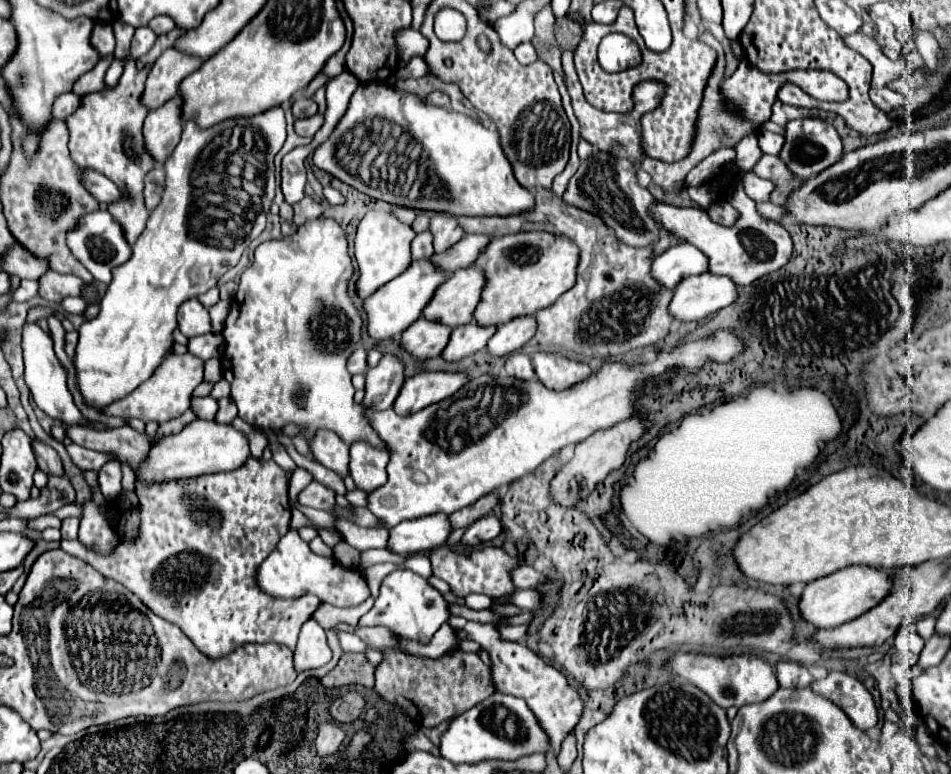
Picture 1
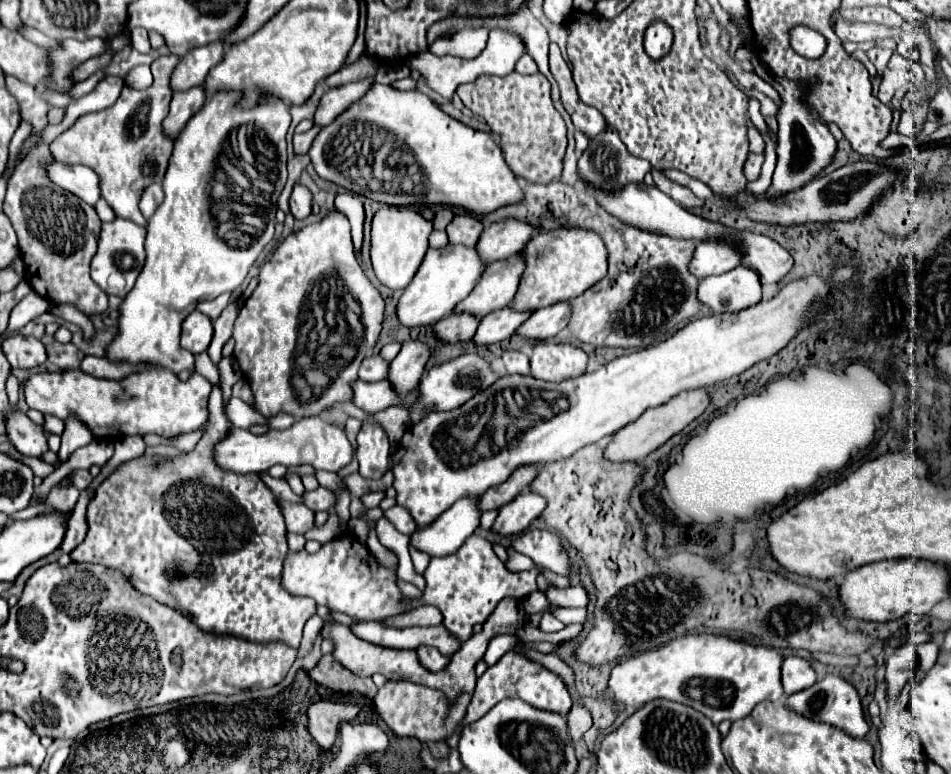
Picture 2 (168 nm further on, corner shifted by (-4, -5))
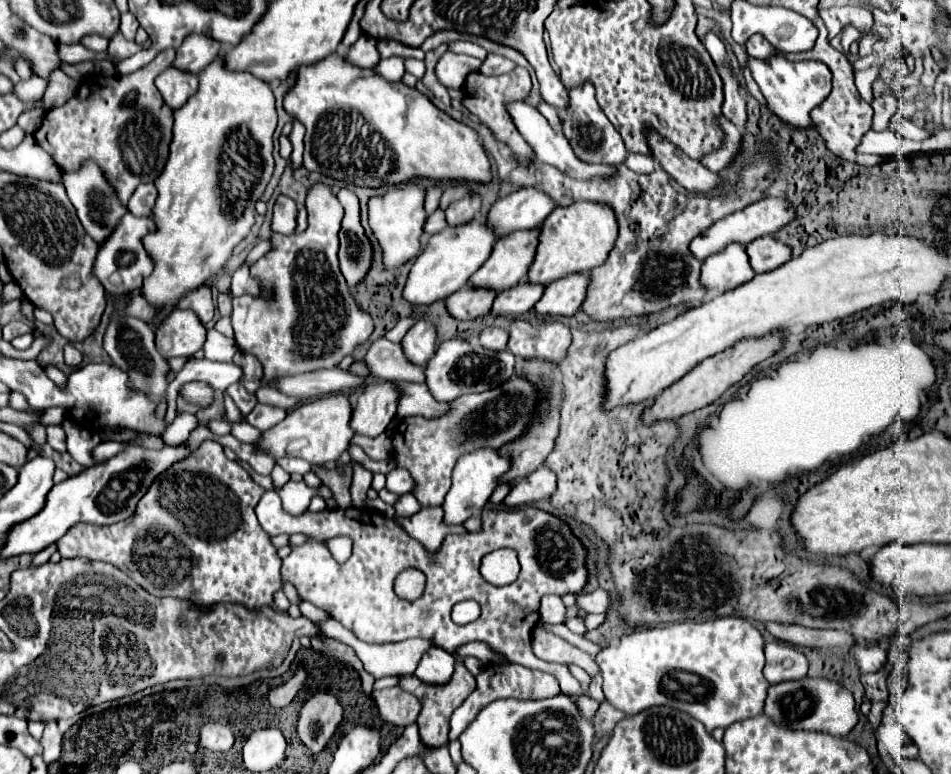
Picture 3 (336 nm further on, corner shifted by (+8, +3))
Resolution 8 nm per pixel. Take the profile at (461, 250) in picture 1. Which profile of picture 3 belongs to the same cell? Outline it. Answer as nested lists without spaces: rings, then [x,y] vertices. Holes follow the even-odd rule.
[[[521,188],[497,200],[491,206],[485,224],[499,238],[517,230],[531,230],[541,226],[553,208],[553,200],[541,190]]]

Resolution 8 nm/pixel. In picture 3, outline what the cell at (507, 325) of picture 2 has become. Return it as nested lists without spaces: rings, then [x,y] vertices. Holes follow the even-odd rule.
[[[521,280],[517,286],[497,294],[495,304],[491,306],[491,314],[493,316],[521,316],[529,312],[539,302],[541,296],[543,296],[543,286]]]

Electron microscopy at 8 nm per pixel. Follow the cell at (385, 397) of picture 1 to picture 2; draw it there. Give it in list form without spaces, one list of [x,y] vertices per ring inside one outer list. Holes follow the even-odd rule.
[[[405,342],[399,356],[391,362],[391,384],[395,384],[399,392],[409,392],[411,388],[417,388],[429,356],[429,346],[425,342]]]

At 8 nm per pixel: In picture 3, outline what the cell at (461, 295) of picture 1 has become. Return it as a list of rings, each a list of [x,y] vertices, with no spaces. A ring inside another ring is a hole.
[[[539,228],[529,232],[513,232],[499,238],[493,244],[493,252],[487,262],[471,276],[471,288],[495,288],[495,292],[507,290],[527,278],[529,264],[535,256]]]

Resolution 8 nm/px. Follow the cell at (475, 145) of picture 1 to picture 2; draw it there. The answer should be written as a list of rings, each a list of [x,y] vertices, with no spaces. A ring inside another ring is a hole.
[[[373,86],[363,98],[353,102],[329,126],[325,126],[313,140],[309,156],[315,172],[323,180],[335,182],[337,186],[343,186],[347,190],[355,188],[355,184],[351,184],[351,178],[331,162],[335,158],[333,140],[337,138],[341,128],[353,122],[387,128],[387,132],[395,134],[399,142],[411,148],[411,154],[415,156],[423,172],[423,204],[427,206],[455,206],[475,214],[489,214],[501,206],[523,200],[523,192],[515,182],[515,174],[505,164],[501,148],[487,132],[473,130],[459,120],[447,116],[429,96],[417,90],[401,92],[393,86]]]

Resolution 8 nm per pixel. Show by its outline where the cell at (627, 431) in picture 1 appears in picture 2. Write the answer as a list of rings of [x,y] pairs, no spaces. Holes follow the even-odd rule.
[[[697,388],[697,390],[681,392],[681,394],[673,396],[669,402],[643,412],[641,418],[637,418],[635,422],[627,424],[625,428],[621,428],[619,432],[613,434],[613,440],[605,448],[607,460],[643,460],[647,454],[651,454],[661,444],[665,444],[671,436],[679,434],[693,420],[697,420],[707,410],[709,404],[711,404],[709,392],[705,388]]]

